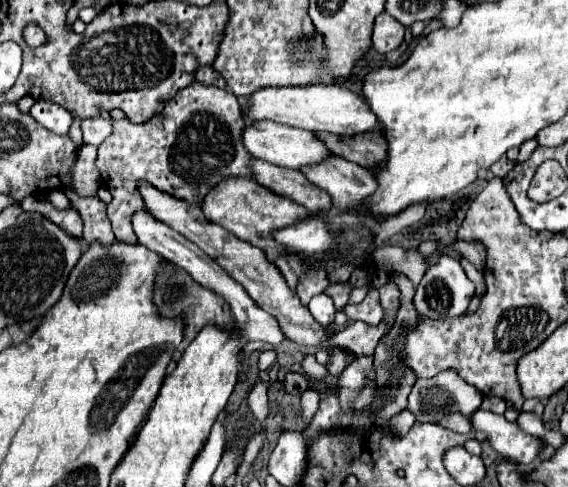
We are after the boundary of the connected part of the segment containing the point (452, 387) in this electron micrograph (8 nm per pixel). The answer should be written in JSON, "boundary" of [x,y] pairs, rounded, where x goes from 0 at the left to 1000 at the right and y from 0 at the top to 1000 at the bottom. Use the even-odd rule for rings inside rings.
{"boundary":[[[794,756],[787,764],[773,764],[773,772],[752,776],[752,780],[734,780],[724,809],[720,809],[720,830],[717,842],[731,854],[731,862],[738,867],[773,867],[780,862],[780,854],[790,854],[794,846],[815,846],[815,854],[829,854],[843,834],[847,834],[847,805],[822,789],[805,764],[794,764]]]}

